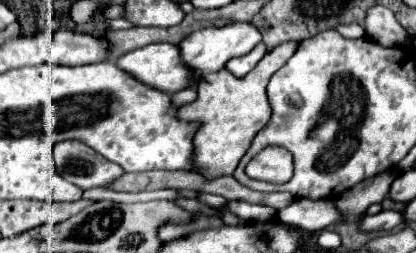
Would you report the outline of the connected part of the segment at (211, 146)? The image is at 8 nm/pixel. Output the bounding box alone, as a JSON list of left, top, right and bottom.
[177,42,295,180]

